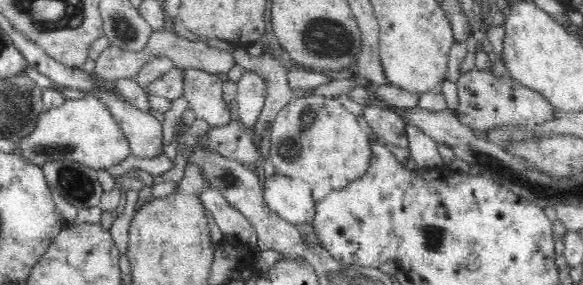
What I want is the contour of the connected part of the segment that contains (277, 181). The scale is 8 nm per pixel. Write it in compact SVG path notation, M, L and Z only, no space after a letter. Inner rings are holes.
M275 173L274 176L267 177L263 181L263 197L271 211L274 211L281 219L293 225L310 224L315 215L315 204L317 201L311 197L311 191L309 191L309 187L303 181L299 181L297 185L285 183L283 177Z

